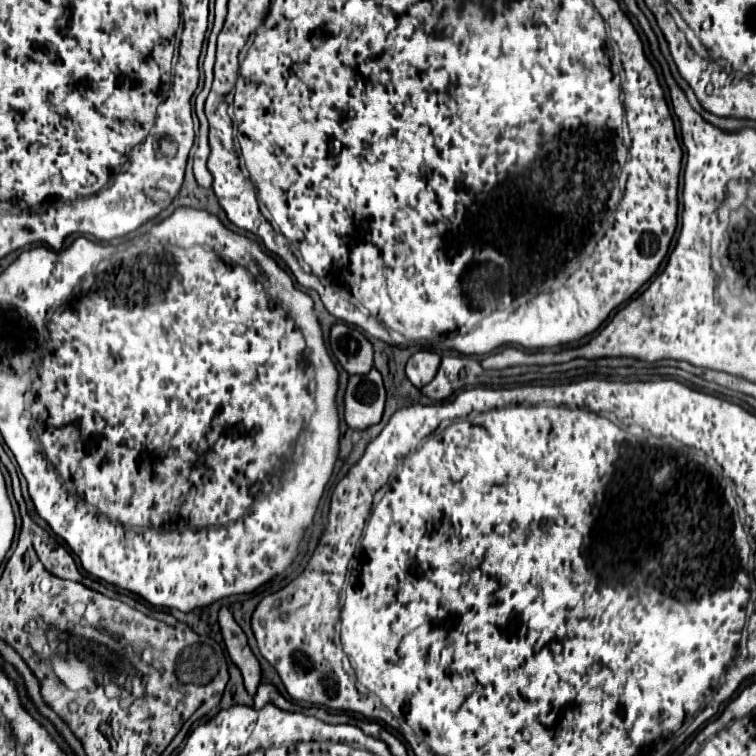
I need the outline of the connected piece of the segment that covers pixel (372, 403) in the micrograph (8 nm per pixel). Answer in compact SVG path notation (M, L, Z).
M376 368L368 374L352 374L344 392L344 420L352 430L378 424L384 412L386 390Z

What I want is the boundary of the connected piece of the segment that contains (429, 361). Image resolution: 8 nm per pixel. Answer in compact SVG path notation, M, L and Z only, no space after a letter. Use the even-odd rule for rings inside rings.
M420 350L414 356L410 356L406 364L406 376L416 388L422 388L434 378L438 366L440 366L440 356L436 352Z

